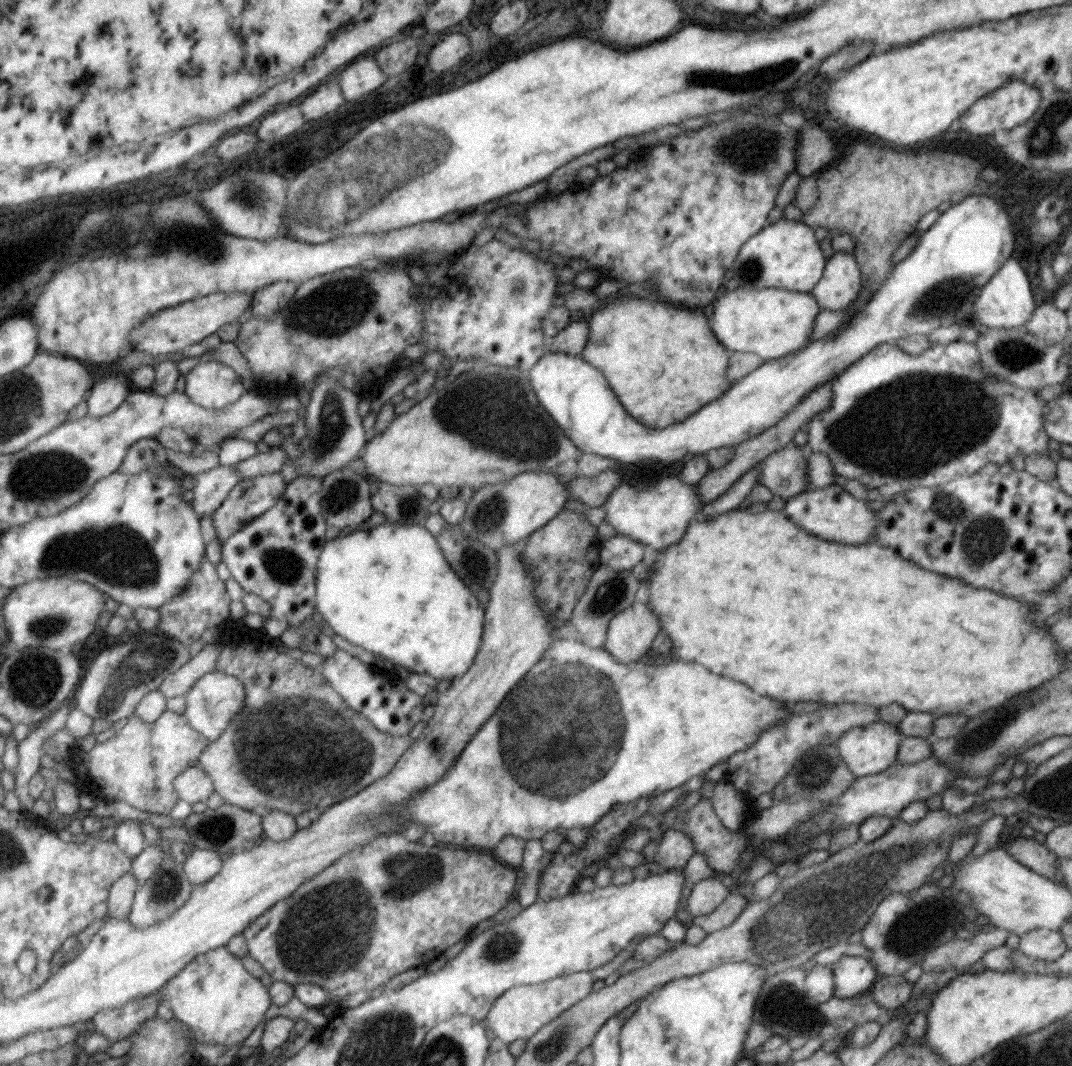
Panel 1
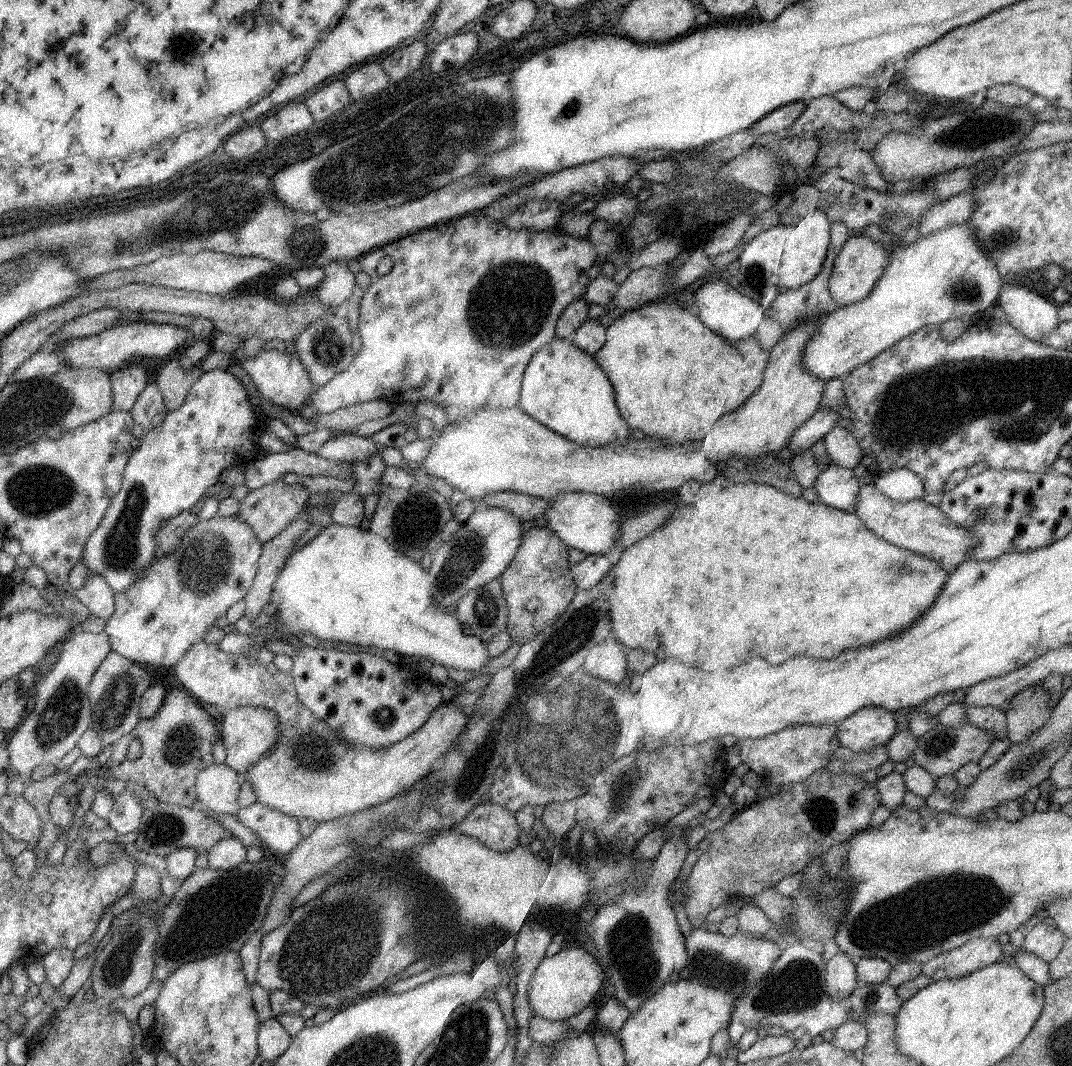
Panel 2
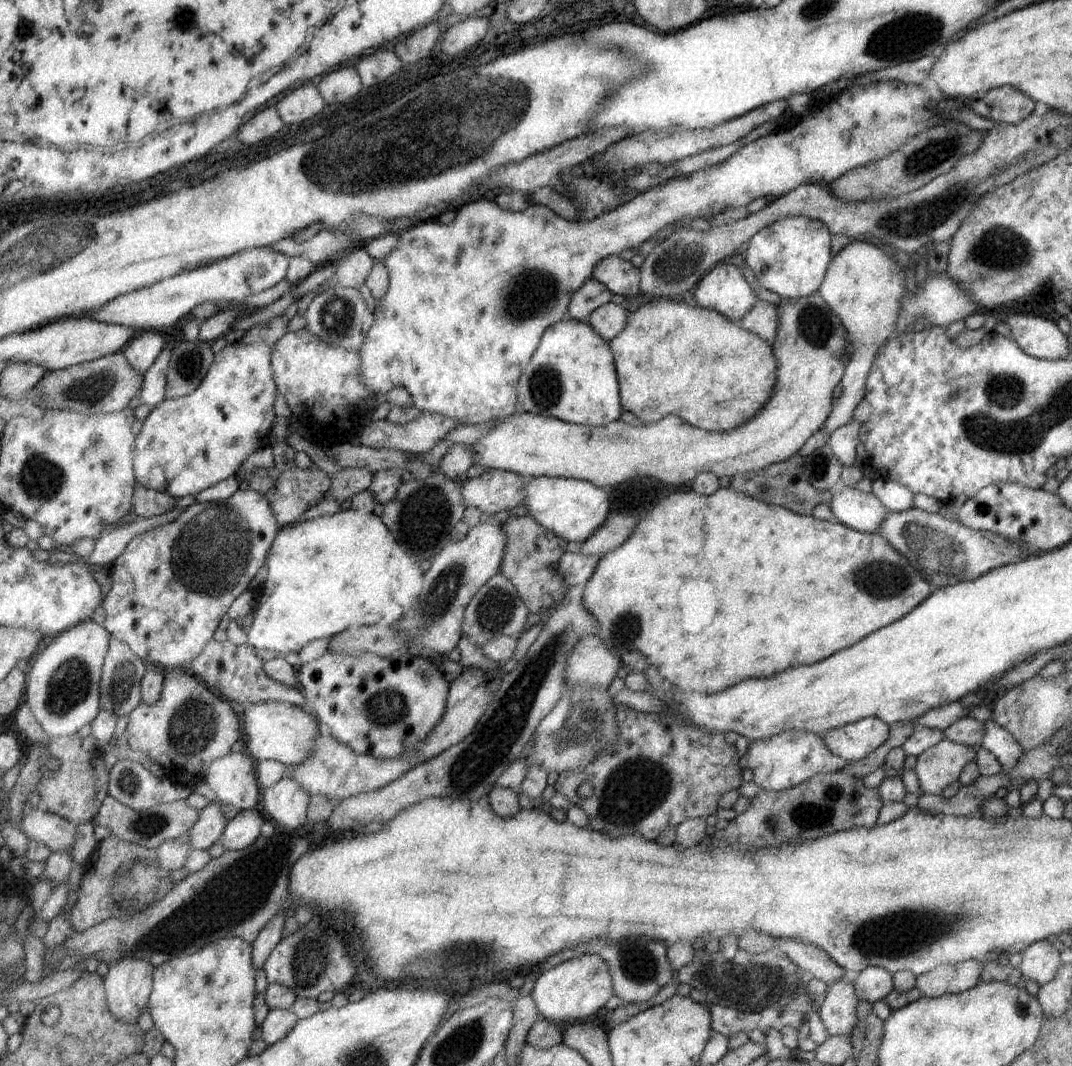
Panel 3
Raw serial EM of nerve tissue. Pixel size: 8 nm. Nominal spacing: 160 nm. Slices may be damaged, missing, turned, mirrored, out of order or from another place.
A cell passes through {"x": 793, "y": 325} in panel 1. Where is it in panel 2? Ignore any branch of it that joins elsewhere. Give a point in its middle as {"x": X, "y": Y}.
{"x": 725, "y": 311}

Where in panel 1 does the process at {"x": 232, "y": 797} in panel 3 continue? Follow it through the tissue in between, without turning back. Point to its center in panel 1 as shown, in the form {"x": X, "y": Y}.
{"x": 196, "y": 785}

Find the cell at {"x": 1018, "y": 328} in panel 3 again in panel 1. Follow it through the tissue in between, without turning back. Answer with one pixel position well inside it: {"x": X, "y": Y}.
{"x": 1006, "y": 301}

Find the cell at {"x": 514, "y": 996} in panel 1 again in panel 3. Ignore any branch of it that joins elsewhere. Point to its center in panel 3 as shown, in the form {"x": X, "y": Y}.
{"x": 577, "y": 989}

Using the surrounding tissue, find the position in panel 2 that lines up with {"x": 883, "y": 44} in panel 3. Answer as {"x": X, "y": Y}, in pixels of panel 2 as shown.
{"x": 878, "y": 55}

